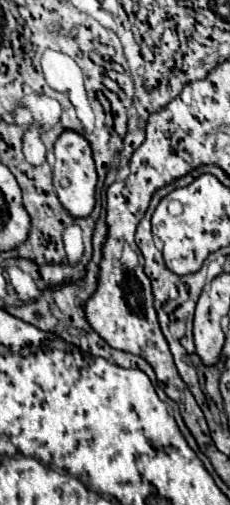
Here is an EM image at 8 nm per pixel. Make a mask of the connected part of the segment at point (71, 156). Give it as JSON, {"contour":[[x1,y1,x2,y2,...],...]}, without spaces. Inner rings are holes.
{"contour":[[63,131,55,143,53,185,55,185,55,191,57,191,61,205,67,209,67,213,73,219,87,217,93,211,93,207,95,207,95,183,97,183,97,173,95,173,95,163,91,157,89,143,79,133]]}

